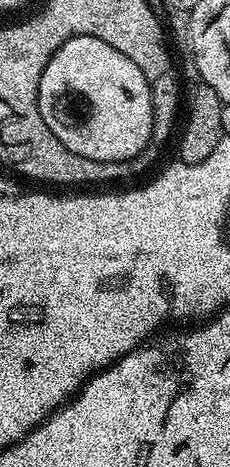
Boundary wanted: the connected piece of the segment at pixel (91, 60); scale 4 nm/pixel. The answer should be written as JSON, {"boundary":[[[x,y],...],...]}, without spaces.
{"boundary":[[[74,36],[70,40],[66,40],[66,44],[62,44],[62,48],[58,48],[46,64],[46,68],[42,72],[42,80],[38,80],[38,108],[42,112],[42,120],[46,120],[46,128],[50,128],[50,132],[54,132],[54,136],[58,136],[58,140],[62,140],[62,144],[66,144],[66,148],[70,148],[70,152],[78,152],[78,156],[86,156],[95,162],[123,164],[127,158],[138,157],[143,152],[144,145],[152,142],[151,91],[150,80],[146,76],[142,76],[142,72],[138,72],[137,66],[131,60],[126,60],[126,56],[122,56],[122,52],[118,52],[118,48],[110,48],[110,44],[106,44],[106,40],[98,40],[94,36]]]}

